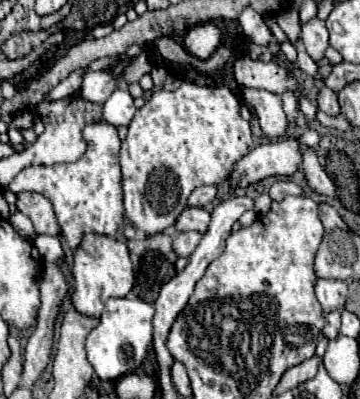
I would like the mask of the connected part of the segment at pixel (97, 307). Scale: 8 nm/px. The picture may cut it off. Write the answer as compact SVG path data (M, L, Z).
M84 235L82 245L74 253L74 293L72 301L78 313L88 317L100 317L104 303L110 297L126 297L134 287L134 267L126 243L104 237L104 235Z

